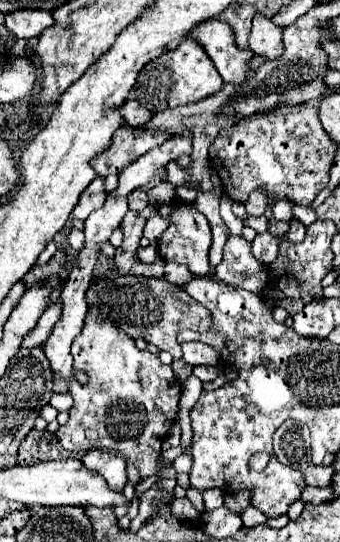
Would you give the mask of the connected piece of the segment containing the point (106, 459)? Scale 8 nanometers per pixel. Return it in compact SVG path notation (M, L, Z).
M101 449L89 451L83 457L83 465L87 469L93 469L93 471L101 473L105 477L105 481L109 483L109 487L115 489L115 491L121 491L123 485L127 483L125 461L117 455L113 455L113 453L107 453L107 451L101 451Z

